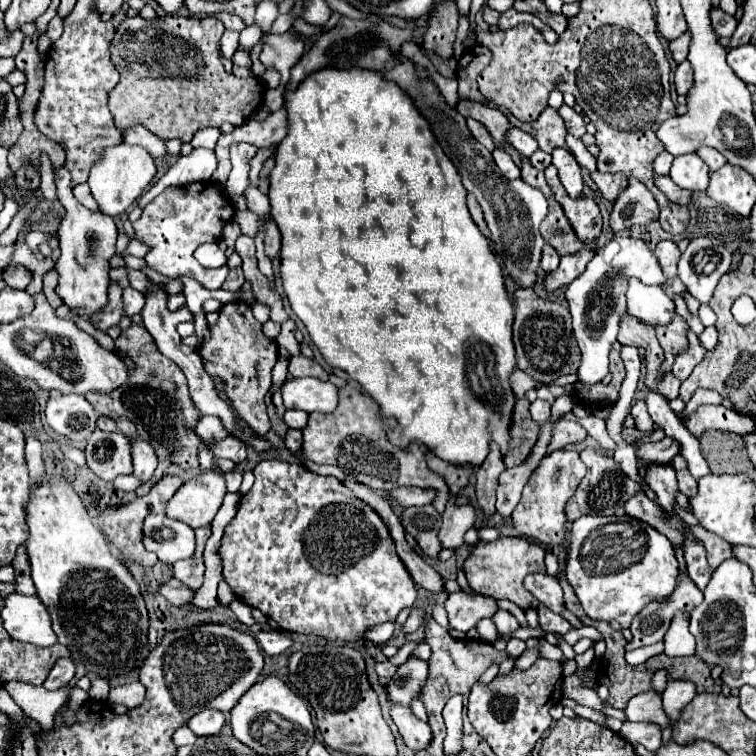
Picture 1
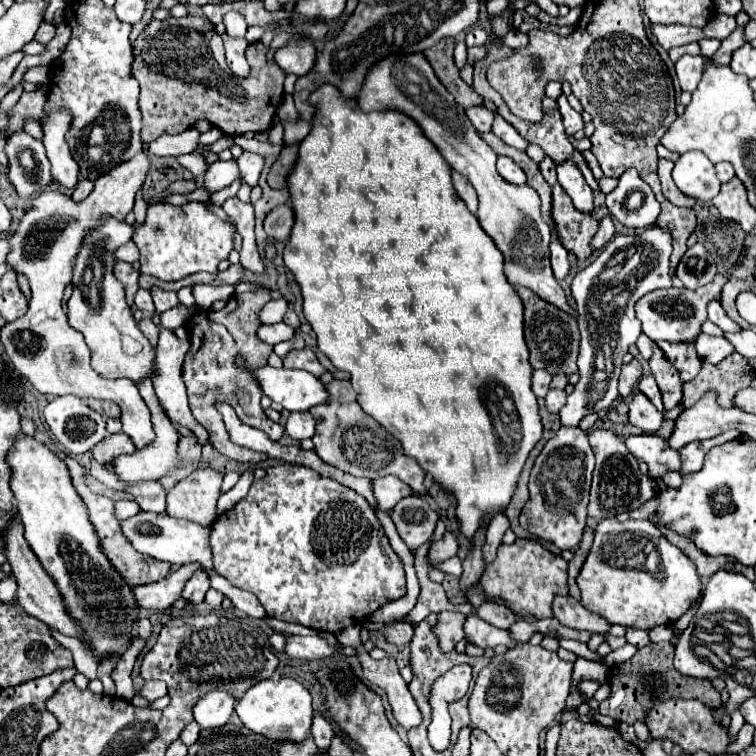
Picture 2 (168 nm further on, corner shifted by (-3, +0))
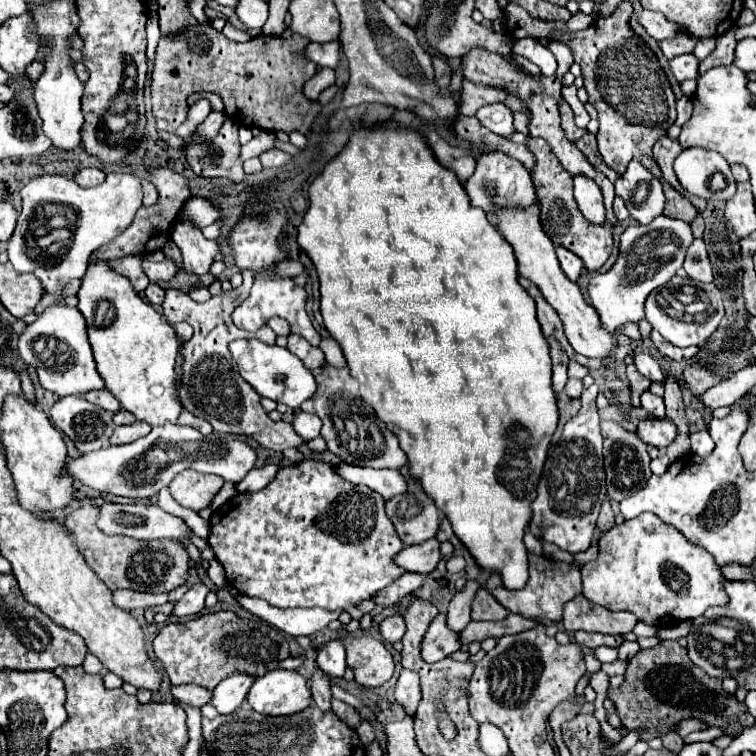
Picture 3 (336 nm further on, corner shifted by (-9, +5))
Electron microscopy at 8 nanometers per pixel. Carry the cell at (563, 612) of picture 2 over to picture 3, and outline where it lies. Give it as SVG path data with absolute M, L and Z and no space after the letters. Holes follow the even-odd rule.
M584 595L574 597L564 607L564 627L568 633L574 631L594 631L604 635L624 635L634 629L638 617L628 611L608 611L602 605L594 605Z

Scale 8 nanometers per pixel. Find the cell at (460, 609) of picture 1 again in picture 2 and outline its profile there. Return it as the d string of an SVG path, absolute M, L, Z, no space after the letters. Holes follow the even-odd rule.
M460 612L438 614L438 624L436 624L434 632L438 634L440 648L444 652L450 652L456 646L456 642L464 638L464 622L466 622L466 616Z

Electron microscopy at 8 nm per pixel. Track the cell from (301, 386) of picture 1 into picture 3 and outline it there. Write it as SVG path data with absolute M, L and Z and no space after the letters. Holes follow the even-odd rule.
M236 339L230 343L230 351L238 363L240 375L256 389L260 397L268 397L276 403L288 405L290 409L298 409L300 403L310 399L316 391L316 381L310 369L306 369L304 363L284 347L266 345L258 339Z

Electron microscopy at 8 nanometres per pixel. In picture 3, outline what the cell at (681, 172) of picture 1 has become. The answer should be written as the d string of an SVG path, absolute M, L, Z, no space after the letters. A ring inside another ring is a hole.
M706 147L684 149L674 161L674 171L676 171L680 185L688 193L702 197L706 201L708 199L724 199L726 201L736 193L736 181L732 177L730 165L718 151L712 151L712 149L706 149ZM716 171L720 171L726 177L728 185L726 185L724 191L712 193L708 189L708 185L710 185L710 179Z

